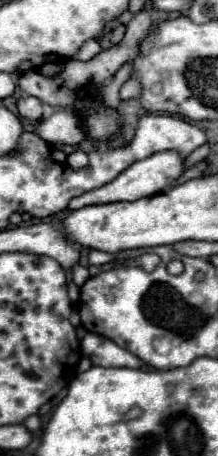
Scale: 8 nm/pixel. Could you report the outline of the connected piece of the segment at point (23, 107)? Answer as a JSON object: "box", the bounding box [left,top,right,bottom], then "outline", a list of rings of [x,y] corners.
{"box":[18,96,42,120],"outline":[[[26,96],[18,100],[18,112],[26,120],[40,120],[42,118],[42,102],[38,98]]]}

